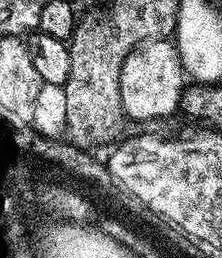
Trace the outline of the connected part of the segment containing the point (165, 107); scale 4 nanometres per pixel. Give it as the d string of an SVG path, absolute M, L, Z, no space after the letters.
M152 39L142 43L126 57L122 65L122 105L125 116L132 119L164 119L177 114L180 98L186 86L184 66L176 52L175 42Z

